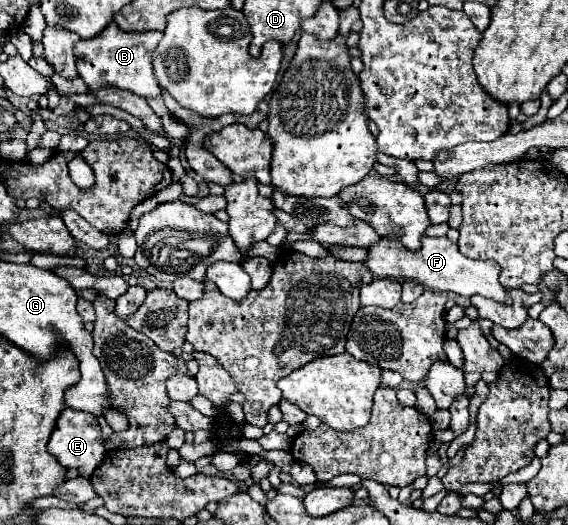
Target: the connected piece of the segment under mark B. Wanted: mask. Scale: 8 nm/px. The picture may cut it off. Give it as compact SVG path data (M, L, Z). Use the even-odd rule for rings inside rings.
M110 24L98 36L94 36L94 40L80 40L74 46L78 74L84 78L90 90L114 86L114 88L130 90L142 98L158 96L162 90L158 86L158 80L154 78L152 54L160 40L162 40L162 32L128 34L128 32L122 32L116 24Z

